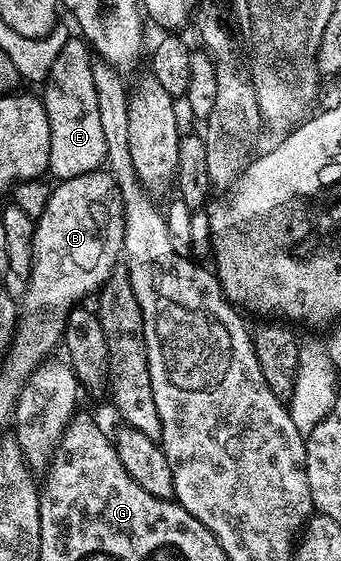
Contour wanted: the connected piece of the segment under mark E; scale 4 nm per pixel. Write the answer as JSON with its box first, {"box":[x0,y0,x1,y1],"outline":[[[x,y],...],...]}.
{"box":[42,37,107,180],"outline":[[[71,37],[62,47],[54,65],[52,65],[42,91],[43,105],[49,119],[49,172],[55,174],[57,180],[75,178],[97,172],[105,162],[107,143],[104,141],[104,131],[101,130],[100,111],[97,106],[96,87],[92,78],[94,59],[90,47],[80,37]]]}

